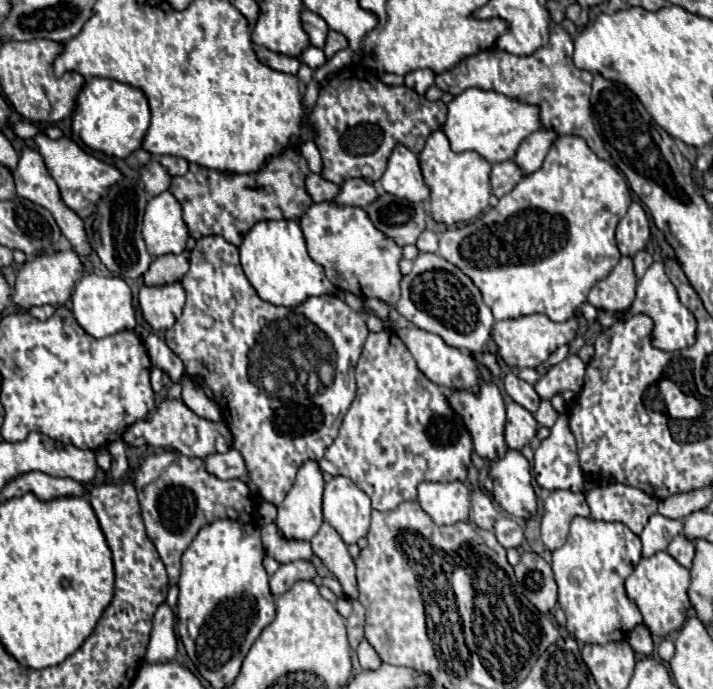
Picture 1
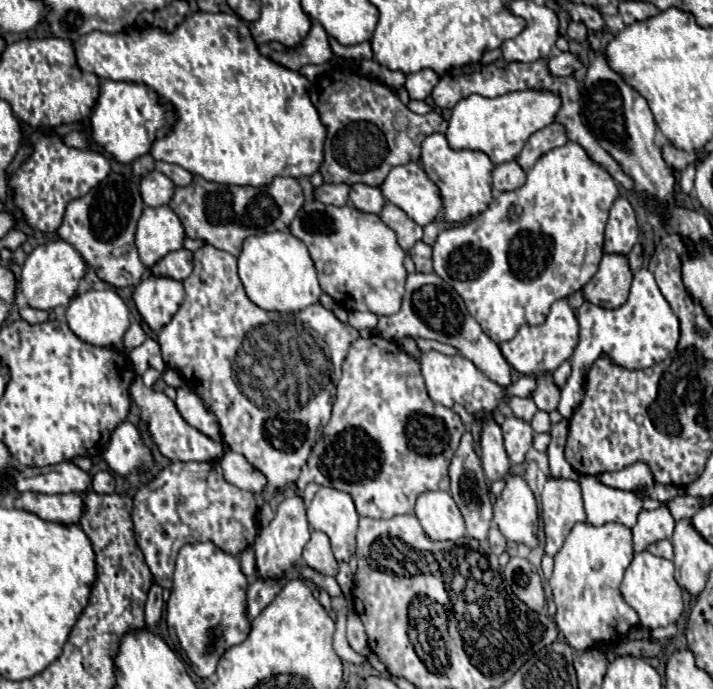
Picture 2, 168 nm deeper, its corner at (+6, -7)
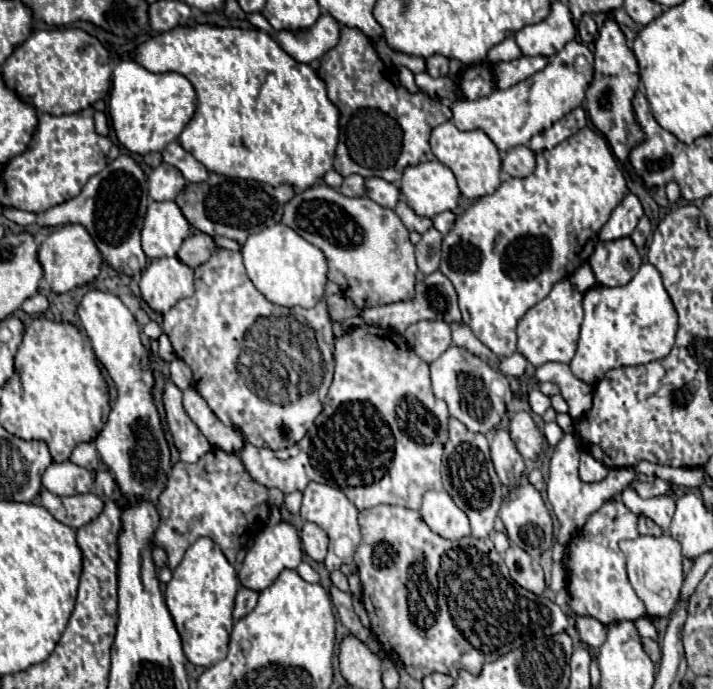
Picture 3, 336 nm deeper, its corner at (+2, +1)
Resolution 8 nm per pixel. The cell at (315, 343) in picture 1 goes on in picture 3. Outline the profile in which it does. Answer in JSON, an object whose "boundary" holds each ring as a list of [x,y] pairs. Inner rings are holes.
{"boundary":[[[218,247],[210,255],[210,259],[206,263],[196,267],[196,271],[194,271],[194,287],[196,287],[194,295],[188,297],[188,299],[178,301],[164,315],[164,323],[162,323],[162,331],[170,337],[170,343],[172,343],[174,351],[176,351],[176,355],[192,369],[192,375],[194,375],[192,377],[192,387],[206,399],[208,407],[214,411],[214,415],[222,423],[232,425],[232,427],[242,431],[246,443],[252,443],[254,447],[266,447],[266,449],[272,449],[272,451],[292,447],[294,443],[298,443],[308,433],[308,429],[312,427],[312,423],[320,415],[322,403],[324,403],[324,399],[328,395],[328,387],[332,385],[332,375],[334,375],[334,365],[336,365],[336,361],[334,361],[334,341],[336,341],[336,337],[332,333],[332,323],[334,321],[332,321],[332,317],[328,313],[326,301],[320,301],[312,309],[304,309],[304,307],[278,307],[278,305],[270,303],[260,291],[256,291],[256,287],[248,279],[244,263],[242,263],[242,253],[240,251],[230,251],[230,249],[224,249],[224,247]]]}

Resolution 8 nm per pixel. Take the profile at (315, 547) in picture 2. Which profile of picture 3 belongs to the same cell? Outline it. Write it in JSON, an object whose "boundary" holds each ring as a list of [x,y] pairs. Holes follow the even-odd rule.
{"boundary":[[[306,523],[300,531],[300,539],[302,539],[306,553],[314,561],[324,561],[324,557],[328,553],[328,535],[322,527],[318,527],[316,523]]]}

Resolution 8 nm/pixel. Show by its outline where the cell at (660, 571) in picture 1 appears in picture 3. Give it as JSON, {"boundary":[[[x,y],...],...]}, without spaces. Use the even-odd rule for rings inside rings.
{"boundary":[[[670,535],[664,537],[638,537],[634,541],[626,541],[624,551],[628,555],[628,579],[634,589],[634,593],[642,599],[646,605],[646,613],[652,619],[668,617],[680,597],[680,589],[684,583],[682,573],[682,549],[680,543],[676,543]]]}

